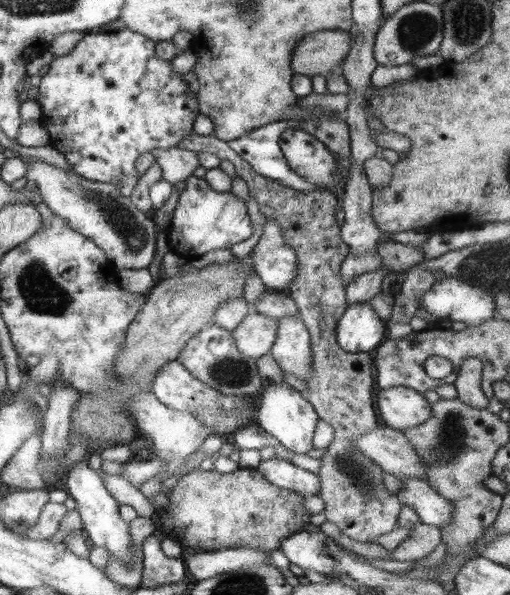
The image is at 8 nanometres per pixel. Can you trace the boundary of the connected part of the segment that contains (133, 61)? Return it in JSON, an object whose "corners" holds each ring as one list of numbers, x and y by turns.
{"corners":[[131,29,117,30,111,32,89,31,79,40,75,49,71,53,64,56,55,56,50,63,50,69,44,77,41,77,41,84,39,85,39,95,35,101,41,107,42,119,41,123,47,133,49,133,50,143,49,146,55,148,59,153,63,154,65,160,71,165,73,171,85,177,89,181,97,181,99,183,113,184,121,192,121,195,129,197,135,186,139,183,139,178,143,174,142,170,137,169,136,162,143,153,153,153,155,149,169,149,181,143,181,139,193,135,193,126,196,121,199,109,197,102,197,93,193,93,190,97,190,86,182,79,181,74,173,72,169,61,163,60,155,56,155,41,147,39,140,33,135,33]]}

